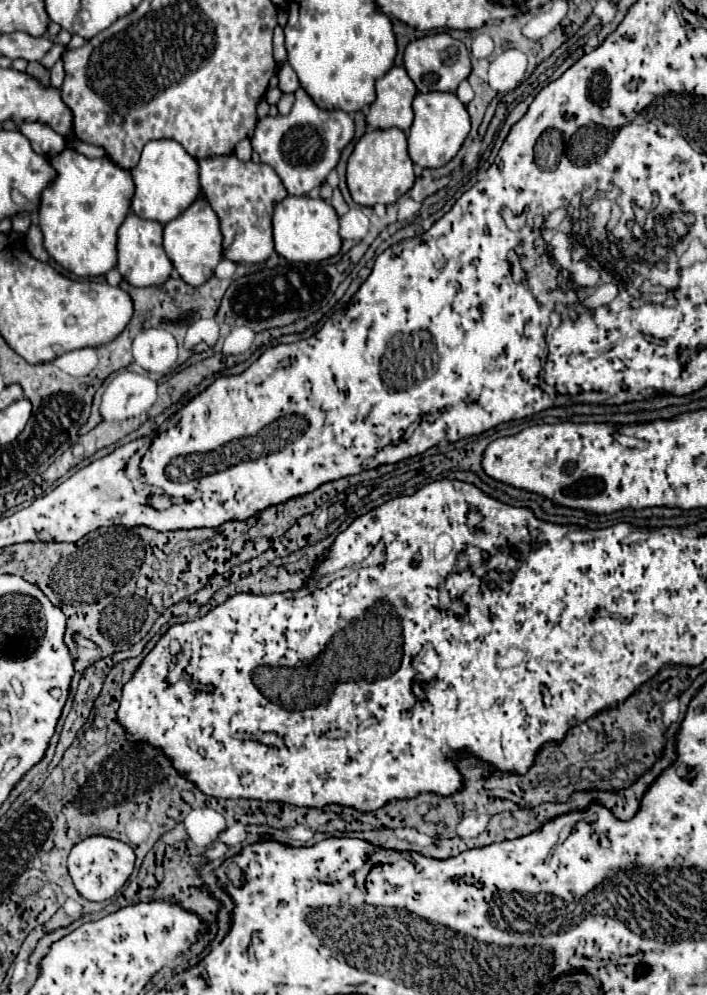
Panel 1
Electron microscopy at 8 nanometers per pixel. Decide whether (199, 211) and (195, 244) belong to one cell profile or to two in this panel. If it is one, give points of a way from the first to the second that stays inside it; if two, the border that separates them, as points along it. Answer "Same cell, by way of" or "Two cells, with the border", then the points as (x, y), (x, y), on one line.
Same cell, by way of (196, 228)

